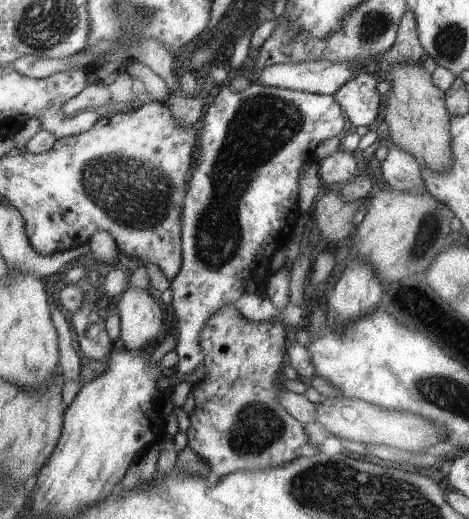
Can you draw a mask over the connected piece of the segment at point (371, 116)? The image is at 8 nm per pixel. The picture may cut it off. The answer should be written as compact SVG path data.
M370 73L356 74L349 79L332 97L347 113L351 125L369 126L378 119L382 97L378 93L378 81Z

